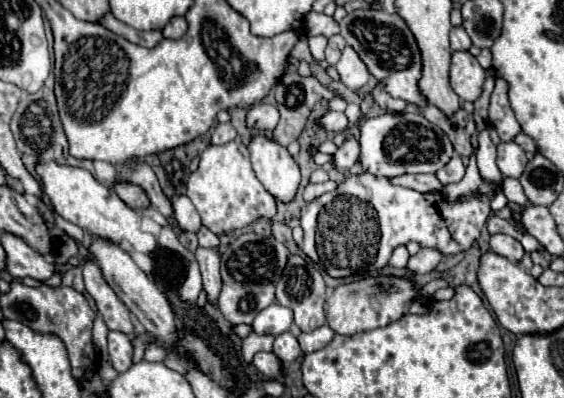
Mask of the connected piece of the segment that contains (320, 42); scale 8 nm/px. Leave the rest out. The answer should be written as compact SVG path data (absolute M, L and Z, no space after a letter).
M317 35L317 37L309 37L309 49L311 49L311 55L317 59L317 61L323 61L325 59L325 47L327 47L327 39Z

